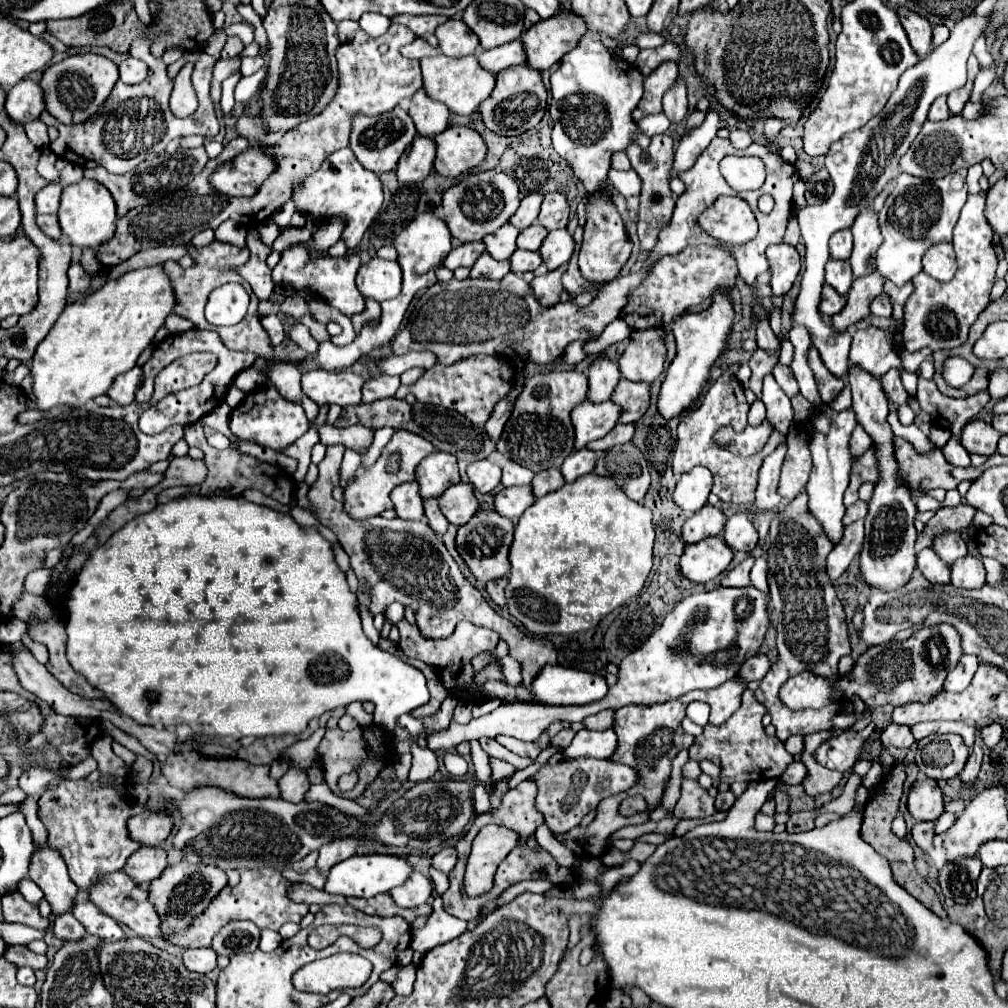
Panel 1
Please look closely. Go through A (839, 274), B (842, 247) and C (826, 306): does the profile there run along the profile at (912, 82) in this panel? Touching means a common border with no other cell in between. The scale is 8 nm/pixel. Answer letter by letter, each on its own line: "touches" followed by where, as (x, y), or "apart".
A: touches (824, 270)
B: touches (831, 237)
C: touches (820, 302)

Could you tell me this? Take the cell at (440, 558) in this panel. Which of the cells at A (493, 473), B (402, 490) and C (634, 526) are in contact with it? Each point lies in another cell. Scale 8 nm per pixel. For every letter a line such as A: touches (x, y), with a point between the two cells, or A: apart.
A: apart
B: touches (409, 519)
C: touches (536, 635)

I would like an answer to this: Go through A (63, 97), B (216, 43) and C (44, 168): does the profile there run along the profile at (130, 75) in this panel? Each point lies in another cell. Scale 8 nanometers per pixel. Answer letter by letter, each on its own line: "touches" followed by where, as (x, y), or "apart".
A: touches (118, 72)
B: apart
C: apart

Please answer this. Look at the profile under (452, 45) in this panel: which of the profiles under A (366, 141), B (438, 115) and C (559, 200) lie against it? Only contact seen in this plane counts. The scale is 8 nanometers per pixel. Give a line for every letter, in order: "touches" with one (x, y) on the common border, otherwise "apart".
A: apart
B: apart
C: apart

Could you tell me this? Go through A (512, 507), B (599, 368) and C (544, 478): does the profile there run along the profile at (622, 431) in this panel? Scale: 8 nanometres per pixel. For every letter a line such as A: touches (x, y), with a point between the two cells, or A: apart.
A: apart
B: apart
C: apart

